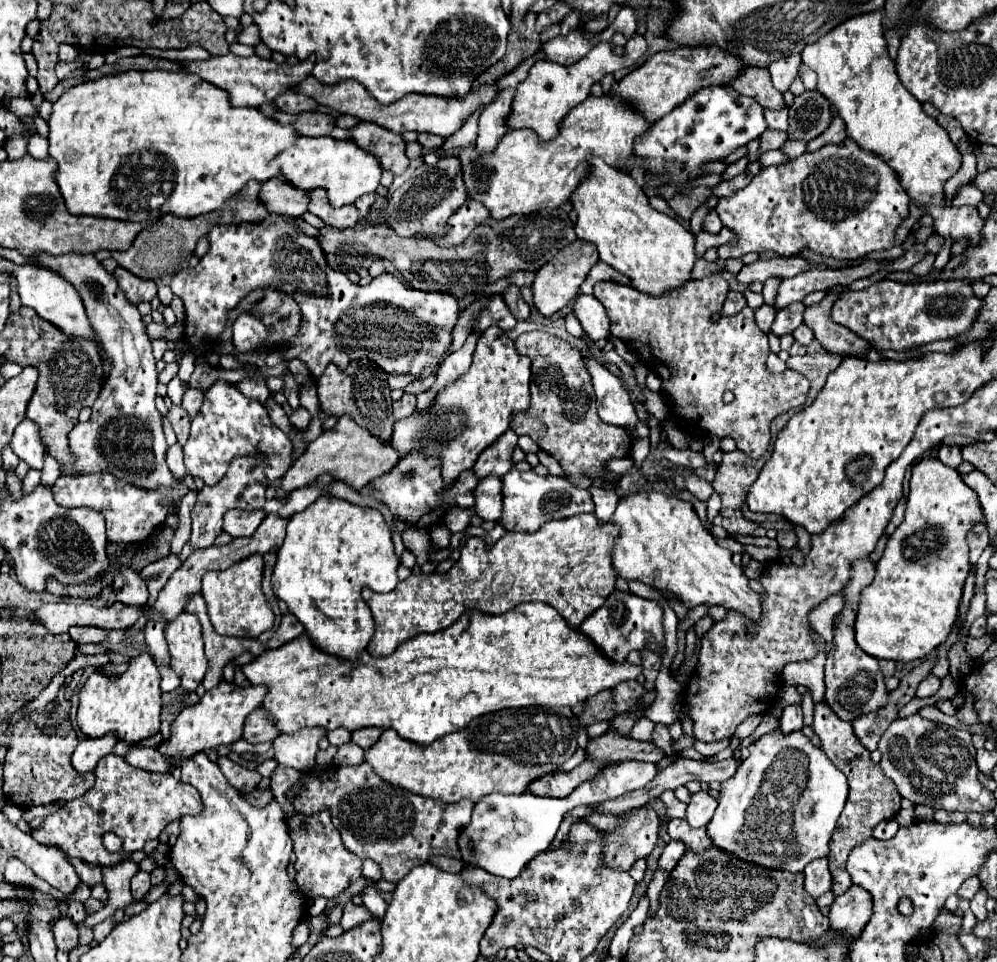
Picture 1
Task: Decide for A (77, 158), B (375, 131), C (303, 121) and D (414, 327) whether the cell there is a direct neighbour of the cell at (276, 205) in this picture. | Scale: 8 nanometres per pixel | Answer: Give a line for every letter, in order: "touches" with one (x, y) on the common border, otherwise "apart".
A: touches (269, 178)
B: apart
C: apart
D: touches (282, 215)

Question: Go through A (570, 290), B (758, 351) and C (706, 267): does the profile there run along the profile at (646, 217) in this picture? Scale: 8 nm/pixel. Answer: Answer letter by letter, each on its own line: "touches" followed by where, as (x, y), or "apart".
A: touches (592, 243)
B: touches (657, 296)
C: touches (692, 269)

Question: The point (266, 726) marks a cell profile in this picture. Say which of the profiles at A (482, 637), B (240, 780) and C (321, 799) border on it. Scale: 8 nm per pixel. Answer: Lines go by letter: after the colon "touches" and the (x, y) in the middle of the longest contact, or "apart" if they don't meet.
A: touches (270, 720)
B: apart
C: apart

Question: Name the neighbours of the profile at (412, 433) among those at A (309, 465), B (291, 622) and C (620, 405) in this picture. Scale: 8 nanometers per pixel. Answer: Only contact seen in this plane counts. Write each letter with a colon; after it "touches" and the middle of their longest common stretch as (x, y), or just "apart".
A: touches (395, 449)
B: apart
C: apart

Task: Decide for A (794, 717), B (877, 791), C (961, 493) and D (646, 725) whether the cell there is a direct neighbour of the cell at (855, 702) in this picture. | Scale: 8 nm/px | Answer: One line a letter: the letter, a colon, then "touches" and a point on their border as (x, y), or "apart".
A: apart
B: touches (835, 712)
C: touches (856, 618)
D: apart

